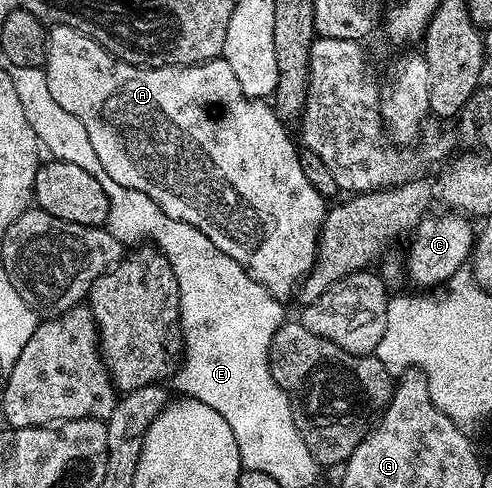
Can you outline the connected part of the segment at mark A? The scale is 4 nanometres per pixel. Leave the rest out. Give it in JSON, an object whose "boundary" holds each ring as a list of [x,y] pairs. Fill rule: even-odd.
{"boundary":[[[53,25],[47,29],[45,72],[53,100],[61,107],[65,107],[69,115],[81,119],[85,132],[89,134],[89,143],[93,143],[97,160],[100,161],[101,167],[105,167],[105,172],[108,173],[109,179],[113,179],[113,183],[121,183],[121,187],[129,187],[133,191],[141,191],[149,195],[149,199],[153,199],[153,203],[157,203],[157,207],[161,207],[165,215],[197,227],[197,231],[201,231],[201,235],[205,235],[209,243],[225,251],[229,259],[237,259],[237,263],[243,265],[244,271],[268,289],[278,301],[286,302],[287,296],[290,293],[292,296],[298,290],[303,278],[315,266],[315,253],[319,249],[319,232],[329,205],[325,197],[319,194],[317,188],[306,179],[305,172],[301,169],[300,150],[293,137],[291,142],[291,137],[287,134],[288,126],[277,116],[274,108],[266,100],[255,100],[245,95],[229,63],[216,59],[203,61],[199,65],[166,65],[156,69],[143,69],[139,65],[130,65],[117,59],[108,49],[98,45],[92,37],[85,36],[73,27]]]}

